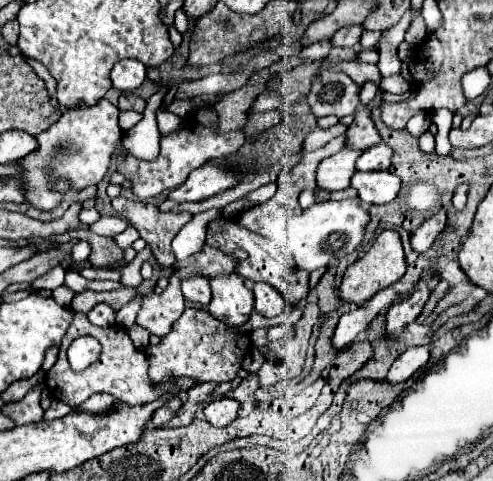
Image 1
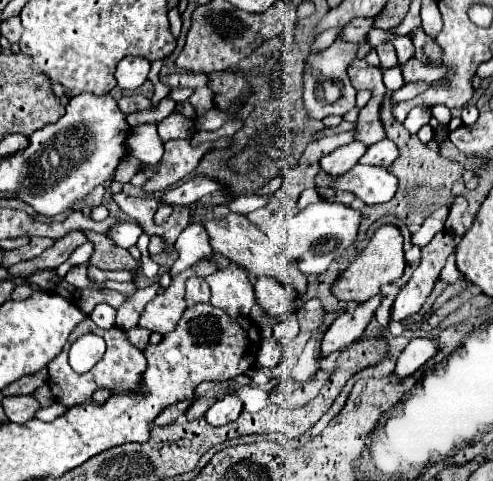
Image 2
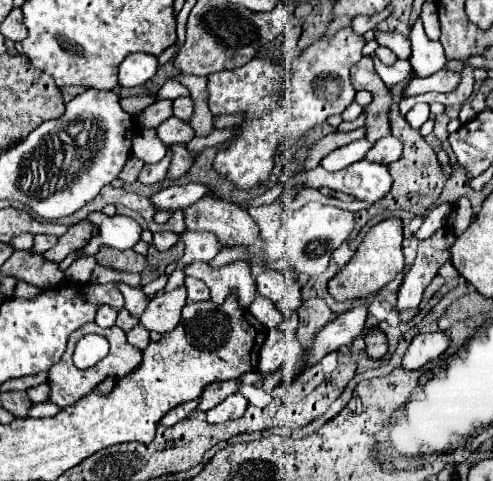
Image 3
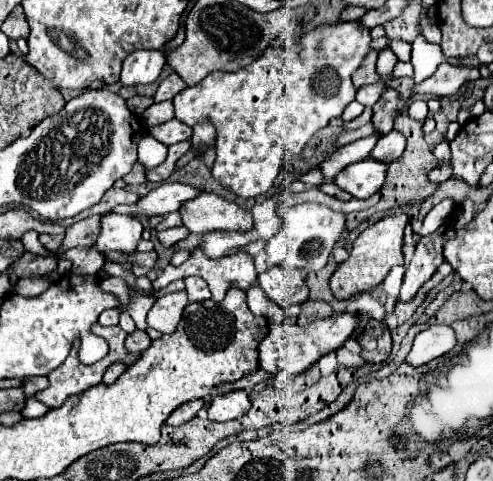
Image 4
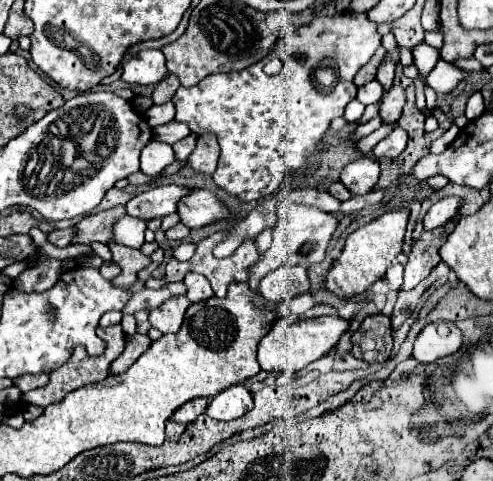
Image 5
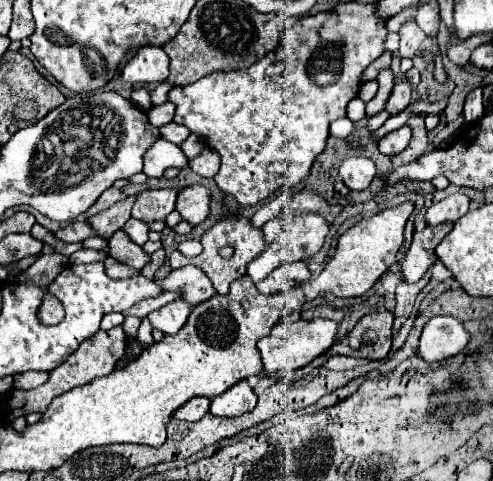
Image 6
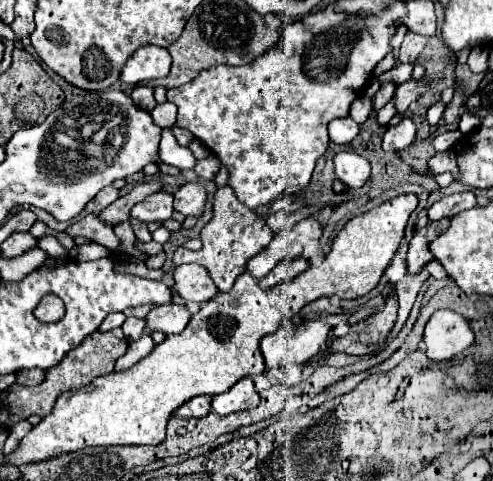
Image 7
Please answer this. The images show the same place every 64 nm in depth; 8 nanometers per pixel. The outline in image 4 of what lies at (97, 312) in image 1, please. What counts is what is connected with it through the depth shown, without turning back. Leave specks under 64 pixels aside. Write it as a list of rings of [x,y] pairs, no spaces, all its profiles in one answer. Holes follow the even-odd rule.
[[[110,308],[110,310],[104,310],[98,318],[98,322],[102,326],[116,326],[118,324],[118,316],[120,316],[120,310],[118,308]]]

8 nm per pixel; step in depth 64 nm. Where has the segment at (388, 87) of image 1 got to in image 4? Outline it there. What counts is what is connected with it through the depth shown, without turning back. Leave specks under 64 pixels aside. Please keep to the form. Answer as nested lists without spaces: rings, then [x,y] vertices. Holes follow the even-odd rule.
[[[396,62],[394,70],[388,74],[386,80],[394,80],[394,78],[404,78],[404,76],[410,76],[412,74],[412,66],[408,62]]]

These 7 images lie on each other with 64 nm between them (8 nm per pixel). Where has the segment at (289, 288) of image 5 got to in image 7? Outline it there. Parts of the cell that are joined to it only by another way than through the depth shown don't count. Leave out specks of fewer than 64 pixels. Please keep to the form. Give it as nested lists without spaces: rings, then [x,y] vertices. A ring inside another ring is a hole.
[[[296,258],[296,260],[284,260],[280,264],[276,264],[268,276],[264,276],[258,286],[264,288],[264,290],[270,290],[282,282],[290,282],[294,280],[298,274],[306,272],[308,270],[308,262],[304,258]]]

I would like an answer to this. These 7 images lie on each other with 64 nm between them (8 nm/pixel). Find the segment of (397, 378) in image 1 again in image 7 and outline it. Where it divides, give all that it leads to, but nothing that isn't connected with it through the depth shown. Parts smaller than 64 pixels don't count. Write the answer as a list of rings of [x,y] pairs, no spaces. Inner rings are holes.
[[[438,310],[426,324],[424,344],[430,360],[448,360],[464,352],[474,342],[470,322],[452,310]]]

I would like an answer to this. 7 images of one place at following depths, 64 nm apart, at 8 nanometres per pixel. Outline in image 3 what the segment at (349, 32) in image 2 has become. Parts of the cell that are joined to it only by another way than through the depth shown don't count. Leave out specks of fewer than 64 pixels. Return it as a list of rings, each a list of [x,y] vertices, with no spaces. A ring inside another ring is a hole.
[[[390,8],[382,10],[380,14],[374,14],[374,16],[356,16],[356,18],[352,18],[352,30],[362,36],[368,30],[374,30],[378,22],[382,22],[384,18],[388,18],[388,14],[390,14]]]

